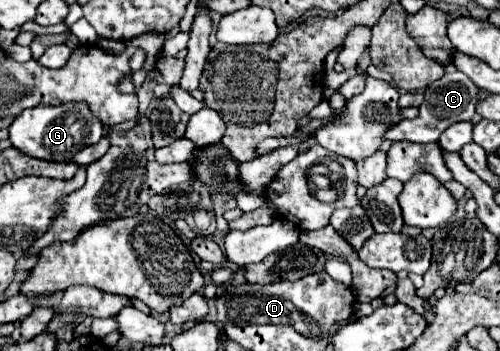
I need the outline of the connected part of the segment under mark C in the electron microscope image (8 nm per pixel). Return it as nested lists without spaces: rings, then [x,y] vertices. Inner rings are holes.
[[[453,71],[453,73],[445,73],[439,81],[431,83],[425,89],[425,101],[419,107],[419,117],[417,119],[403,119],[401,125],[397,125],[397,129],[389,129],[389,133],[385,133],[385,139],[391,141],[415,141],[415,143],[431,143],[431,141],[439,141],[441,133],[459,121],[469,121],[475,115],[475,107],[481,99],[481,91],[477,91],[475,83],[465,77],[465,73],[461,71]]]

